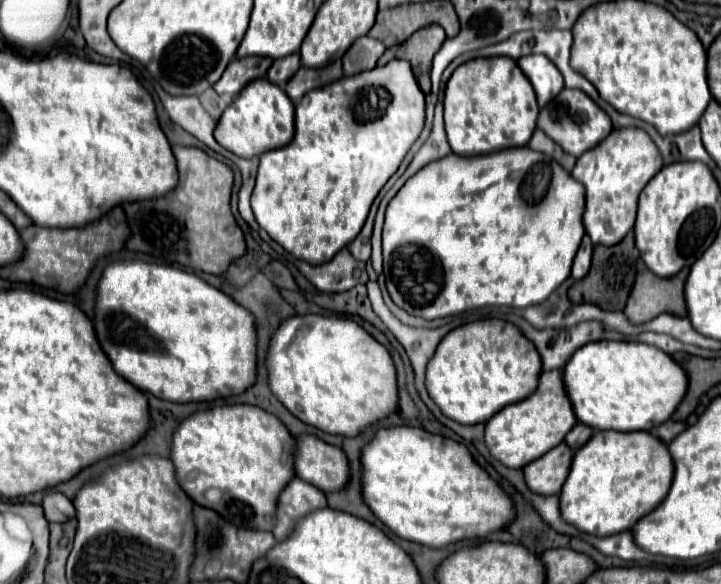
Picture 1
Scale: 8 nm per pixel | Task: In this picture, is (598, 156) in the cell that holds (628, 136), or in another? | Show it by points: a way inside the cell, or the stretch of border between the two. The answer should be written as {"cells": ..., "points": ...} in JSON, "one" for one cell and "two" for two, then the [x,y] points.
{"cells":"one","points":[[612,139]]}

